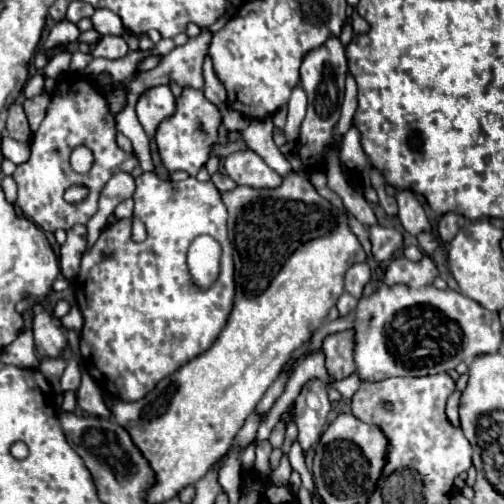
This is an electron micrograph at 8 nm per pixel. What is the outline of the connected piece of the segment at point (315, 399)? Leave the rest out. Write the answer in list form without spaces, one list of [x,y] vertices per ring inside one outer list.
[[[310,379],[298,399],[294,401],[296,407],[296,425],[298,425],[298,441],[306,451],[312,443],[320,439],[320,433],[326,425],[326,415],[330,411],[328,389],[320,379]]]

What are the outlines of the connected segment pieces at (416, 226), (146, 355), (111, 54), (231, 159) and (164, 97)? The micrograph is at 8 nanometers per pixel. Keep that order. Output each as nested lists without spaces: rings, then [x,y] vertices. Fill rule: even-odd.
[[[400,189],[396,193],[396,201],[398,201],[398,219],[402,221],[402,227],[412,233],[418,235],[420,231],[432,229],[424,207],[420,205],[420,201],[416,199],[412,189]]]
[[[142,173],[136,179],[134,215],[146,225],[148,237],[142,243],[130,239],[130,219],[120,219],[108,225],[92,249],[82,255],[80,273],[76,277],[76,303],[84,315],[84,327],[80,333],[80,353],[88,373],[110,395],[122,401],[138,401],[156,387],[166,375],[188,363],[192,357],[204,353],[222,327],[232,309],[234,299],[234,263],[232,247],[226,233],[228,211],[224,209],[220,191],[212,181],[198,181],[188,177],[184,181],[162,181],[154,173]],[[212,235],[224,249],[224,265],[216,283],[206,291],[194,291],[186,267],[186,251],[194,237]]]
[[[114,35],[100,37],[92,51],[94,57],[106,57],[106,59],[120,59],[126,53],[128,53],[128,43],[124,41],[124,37],[114,37]]]
[[[242,149],[224,157],[224,169],[226,169],[226,175],[234,179],[238,185],[272,189],[272,187],[278,187],[282,181],[282,177],[250,149]]]
[[[166,85],[148,89],[136,103],[138,121],[144,127],[148,137],[154,137],[158,125],[162,121],[166,121],[168,117],[172,117],[174,111],[176,111],[176,97],[172,95],[170,87],[166,87]]]

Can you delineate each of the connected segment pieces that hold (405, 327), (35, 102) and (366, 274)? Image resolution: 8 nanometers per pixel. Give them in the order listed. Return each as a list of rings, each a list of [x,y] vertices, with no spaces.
[[[394,285],[392,289],[380,287],[370,297],[358,301],[358,307],[354,313],[350,313],[344,319],[336,319],[330,323],[324,323],[314,335],[312,335],[312,347],[310,351],[320,349],[322,339],[330,333],[344,331],[346,327],[356,329],[356,369],[358,375],[366,381],[382,381],[388,377],[422,377],[422,375],[434,375],[448,369],[454,369],[460,361],[470,363],[474,357],[484,353],[496,353],[502,343],[502,327],[498,321],[498,313],[486,311],[470,297],[458,293],[458,291],[440,291],[436,287],[426,289],[412,289],[406,285]]]
[[[42,93],[42,95],[36,95],[36,97],[24,101],[24,111],[30,121],[32,131],[36,131],[40,127],[40,121],[44,119],[44,113],[46,113],[50,101],[52,101],[52,97],[48,93]]]
[[[354,263],[344,275],[344,289],[356,299],[360,299],[362,287],[370,281],[370,277],[372,277],[372,269],[368,263]]]

